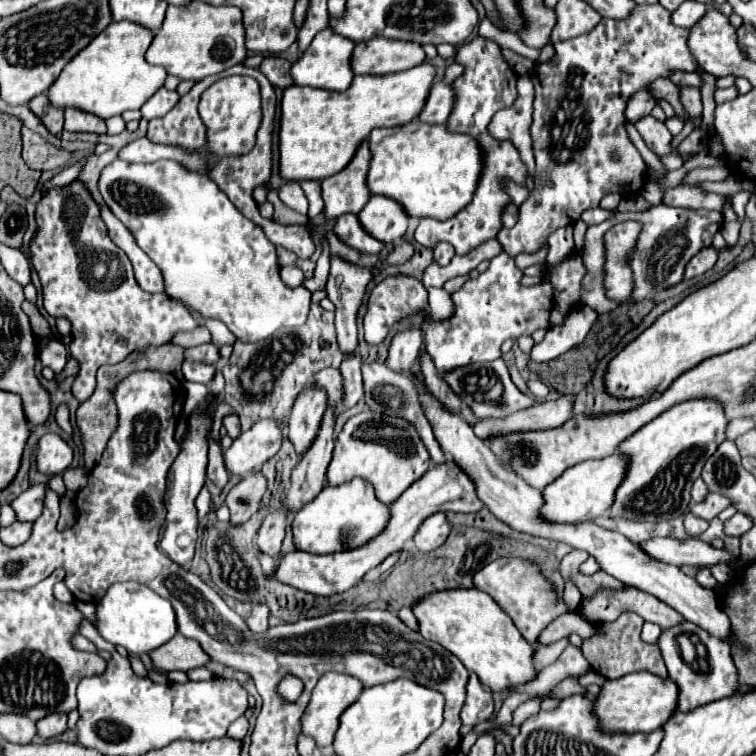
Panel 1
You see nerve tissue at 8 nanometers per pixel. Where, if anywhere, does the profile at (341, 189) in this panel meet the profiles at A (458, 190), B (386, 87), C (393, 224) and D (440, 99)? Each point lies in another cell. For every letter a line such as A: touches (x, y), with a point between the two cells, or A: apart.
A: touches (369, 167)
B: touches (348, 164)
C: touches (365, 204)
D: apart

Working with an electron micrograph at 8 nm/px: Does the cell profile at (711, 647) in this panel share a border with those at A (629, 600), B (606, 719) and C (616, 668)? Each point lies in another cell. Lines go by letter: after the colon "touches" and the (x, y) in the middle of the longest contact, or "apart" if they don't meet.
A: touches (673, 625)
B: touches (677, 688)
C: touches (662, 659)

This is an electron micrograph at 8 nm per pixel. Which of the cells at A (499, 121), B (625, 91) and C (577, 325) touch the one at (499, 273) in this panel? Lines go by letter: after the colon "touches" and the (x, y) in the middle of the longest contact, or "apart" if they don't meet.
A: apart
B: touches (509, 254)
C: touches (562, 320)

